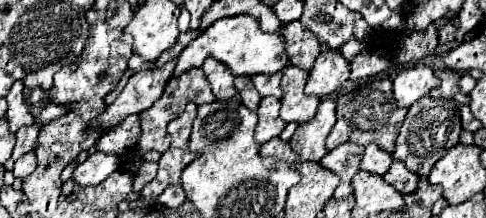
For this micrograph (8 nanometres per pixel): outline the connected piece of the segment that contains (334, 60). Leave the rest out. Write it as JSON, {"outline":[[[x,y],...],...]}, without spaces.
{"outline":[[[338,49],[324,51],[316,57],[316,61],[308,73],[304,93],[318,95],[318,97],[334,93],[348,79],[348,75],[350,75],[348,61],[342,57],[342,53]]]}

